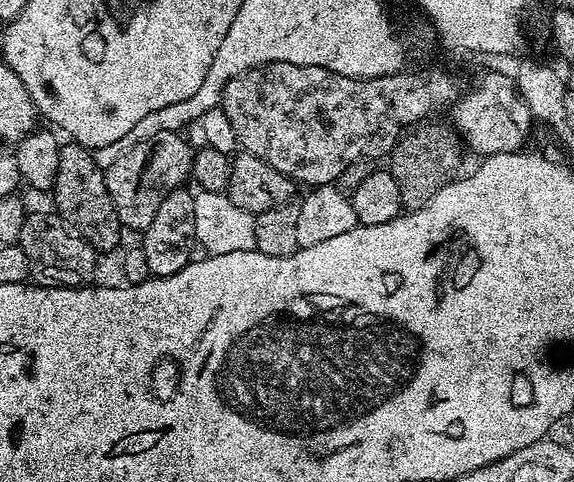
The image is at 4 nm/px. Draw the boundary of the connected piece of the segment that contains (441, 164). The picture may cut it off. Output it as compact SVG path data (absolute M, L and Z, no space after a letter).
M423 122L404 131L389 153L389 171L397 182L397 190L401 192L401 202L407 212L415 212L425 206L425 202L433 198L437 190L450 184L458 173L455 172L459 168L459 148L461 149L458 135L452 134L446 127L443 129L441 125L431 123L435 122Z

